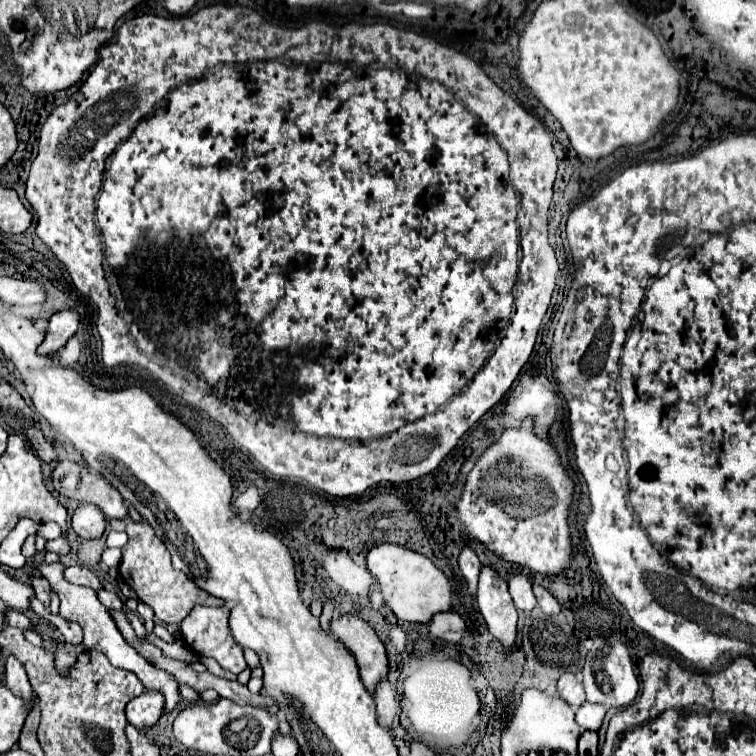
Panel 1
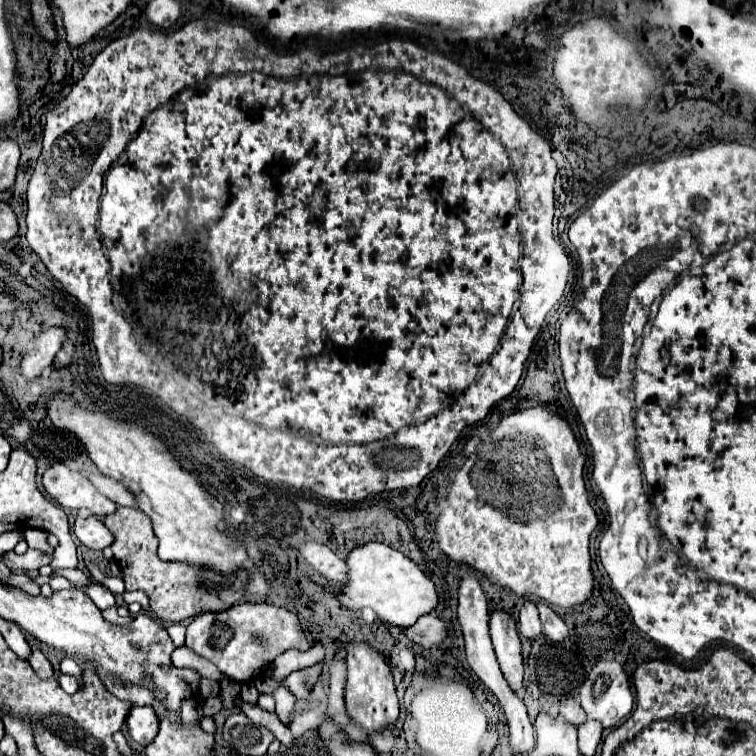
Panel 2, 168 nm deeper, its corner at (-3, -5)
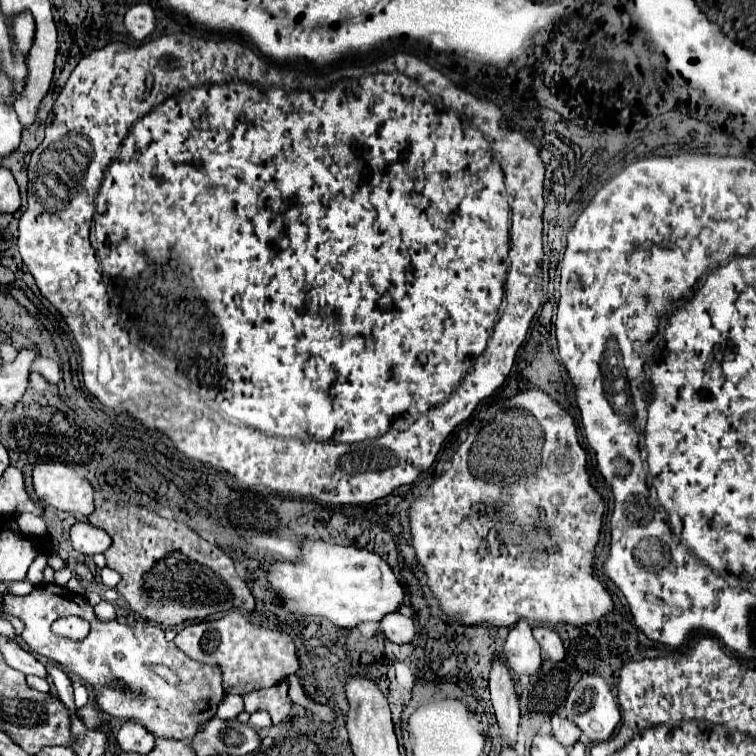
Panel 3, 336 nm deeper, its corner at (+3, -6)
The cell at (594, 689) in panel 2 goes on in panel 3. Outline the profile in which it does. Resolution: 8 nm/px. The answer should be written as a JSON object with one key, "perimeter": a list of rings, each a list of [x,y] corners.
{"perimeter":[[[596,674],[584,676],[566,698],[566,718],[580,726],[590,742],[604,742],[620,722],[620,708],[610,686]]]}

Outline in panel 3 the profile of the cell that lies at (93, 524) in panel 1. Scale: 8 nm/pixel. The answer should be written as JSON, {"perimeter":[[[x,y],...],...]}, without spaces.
{"perimeter":[[[76,522],[70,530],[70,542],[76,552],[84,556],[94,556],[98,552],[106,552],[112,544],[112,538],[90,522]]]}

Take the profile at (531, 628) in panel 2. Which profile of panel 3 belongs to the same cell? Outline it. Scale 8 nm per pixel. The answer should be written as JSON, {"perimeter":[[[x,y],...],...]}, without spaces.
{"perimeter":[[[518,620],[510,630],[502,648],[502,658],[506,660],[510,670],[518,676],[536,674],[540,670],[542,662],[540,646],[532,636],[532,628],[526,620]]]}

